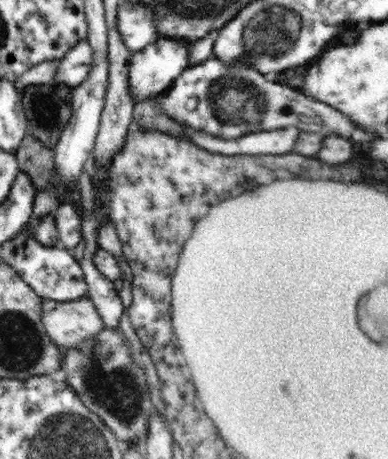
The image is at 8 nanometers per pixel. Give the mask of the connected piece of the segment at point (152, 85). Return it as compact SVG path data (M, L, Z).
M160 36L155 43L149 44L132 55L129 64L128 82L134 101L143 101L149 97L165 93L173 85L174 79L188 68L188 47L191 43L184 39L169 39Z

